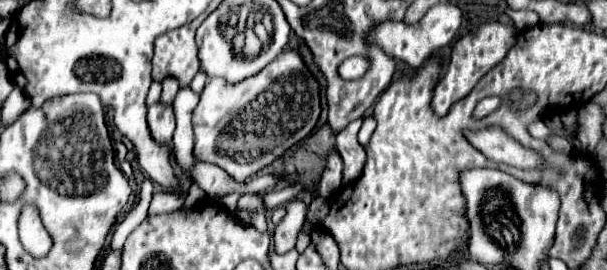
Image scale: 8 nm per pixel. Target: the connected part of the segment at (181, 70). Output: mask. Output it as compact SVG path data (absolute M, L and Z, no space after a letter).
M195 19L181 29L157 37L153 55L153 81L173 77L179 81L179 87L187 87L191 83L199 71L195 45L195 31L199 25L201 21Z

